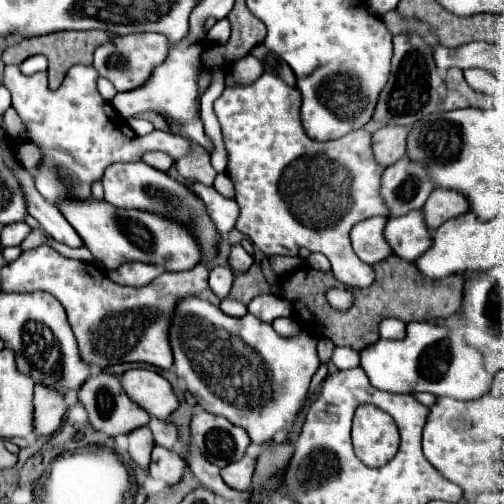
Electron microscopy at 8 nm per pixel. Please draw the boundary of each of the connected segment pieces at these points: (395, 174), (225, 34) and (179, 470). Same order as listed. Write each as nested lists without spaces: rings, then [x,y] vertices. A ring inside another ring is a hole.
[[[408,157],[386,167],[382,175],[382,199],[390,207],[390,217],[422,209],[434,187],[426,167]]]
[[[228,19],[216,21],[216,25],[208,31],[208,39],[212,43],[226,43],[230,39],[230,21]]]
[[[160,445],[154,447],[152,459],[150,459],[150,475],[154,479],[174,485],[180,481],[184,469],[186,469],[186,461],[178,453],[174,453],[166,447],[160,447]]]

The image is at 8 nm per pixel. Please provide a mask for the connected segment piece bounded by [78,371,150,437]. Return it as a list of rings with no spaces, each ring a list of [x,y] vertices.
[[[100,371],[94,377],[88,377],[86,383],[78,389],[78,399],[84,403],[94,429],[98,429],[110,437],[134,431],[142,425],[148,425],[148,421],[150,421],[150,415],[124,393],[120,379],[116,375],[106,373],[106,371]]]

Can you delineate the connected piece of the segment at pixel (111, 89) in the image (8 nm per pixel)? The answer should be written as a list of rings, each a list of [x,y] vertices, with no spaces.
[[[99,77],[97,81],[97,89],[101,96],[106,101],[111,101],[113,97],[116,95],[117,91],[115,87],[105,78]]]

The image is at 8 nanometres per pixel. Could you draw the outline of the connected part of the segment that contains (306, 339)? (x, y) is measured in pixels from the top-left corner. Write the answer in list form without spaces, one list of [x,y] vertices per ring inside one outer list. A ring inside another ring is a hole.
[[[204,297],[182,299],[176,307],[170,327],[170,345],[174,351],[172,371],[184,379],[198,405],[202,405],[208,413],[222,415],[230,423],[246,429],[252,443],[272,441],[278,431],[290,429],[294,425],[308,397],[310,381],[320,365],[316,343],[318,339],[306,331],[300,331],[294,337],[280,337],[270,323],[264,323],[250,313],[244,317],[230,317]]]

